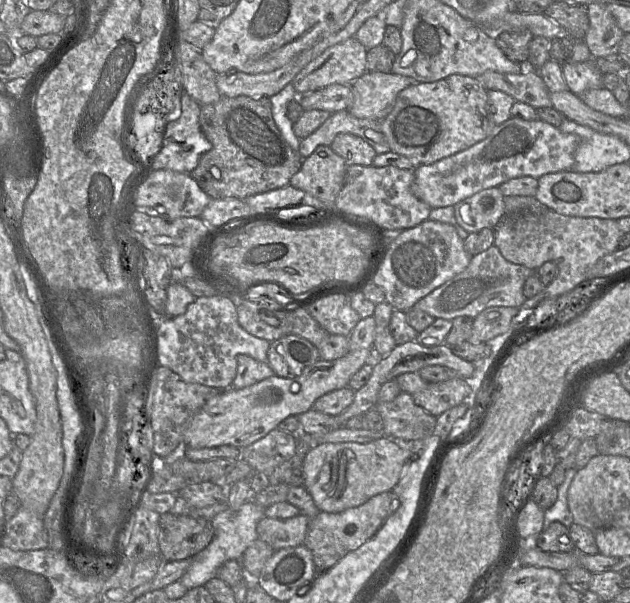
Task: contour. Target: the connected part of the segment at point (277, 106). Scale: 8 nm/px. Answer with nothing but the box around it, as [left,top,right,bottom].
[269,82,301,153]

